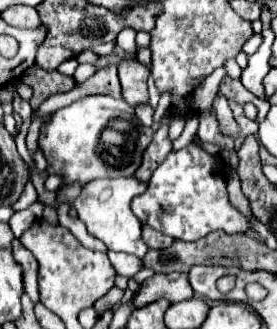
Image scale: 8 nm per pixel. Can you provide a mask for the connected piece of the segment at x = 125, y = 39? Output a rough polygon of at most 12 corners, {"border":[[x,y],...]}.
{"border":[[123,28],[117,36],[117,46],[127,54],[137,54],[135,30]]}

